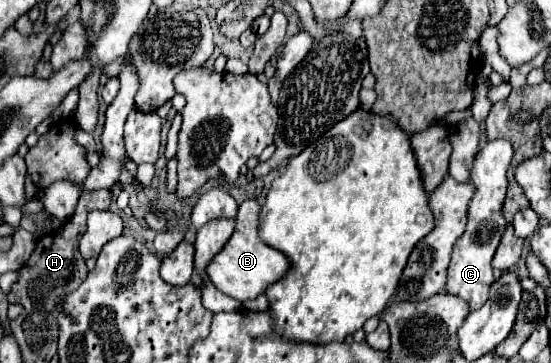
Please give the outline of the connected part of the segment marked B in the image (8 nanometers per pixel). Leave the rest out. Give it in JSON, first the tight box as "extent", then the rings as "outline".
{"extent":[207,200,291,302],"outline":[[[245,200],[239,206],[239,216],[237,216],[237,224],[235,224],[235,232],[229,240],[229,244],[225,244],[223,252],[219,252],[219,256],[215,256],[215,260],[207,266],[207,274],[211,278],[211,282],[215,284],[217,290],[221,290],[223,294],[229,294],[231,298],[245,302],[245,300],[255,300],[259,294],[263,294],[271,284],[279,282],[289,270],[291,262],[289,258],[267,246],[261,238],[259,238],[259,224],[257,224],[257,216],[261,212],[261,206],[257,200]]]}

